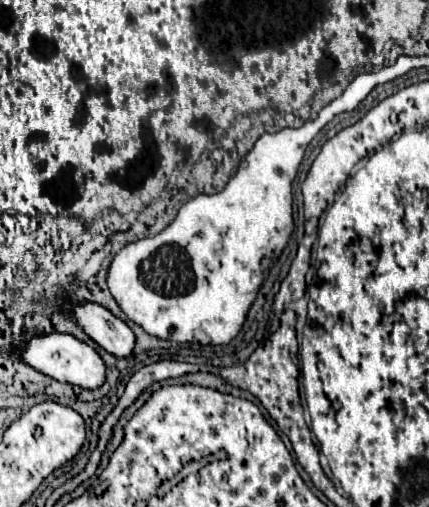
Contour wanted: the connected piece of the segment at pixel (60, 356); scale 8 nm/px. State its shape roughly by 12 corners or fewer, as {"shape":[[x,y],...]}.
{"shape":[[37,334],[19,356],[33,370],[89,390],[103,360],[69,334]]}

